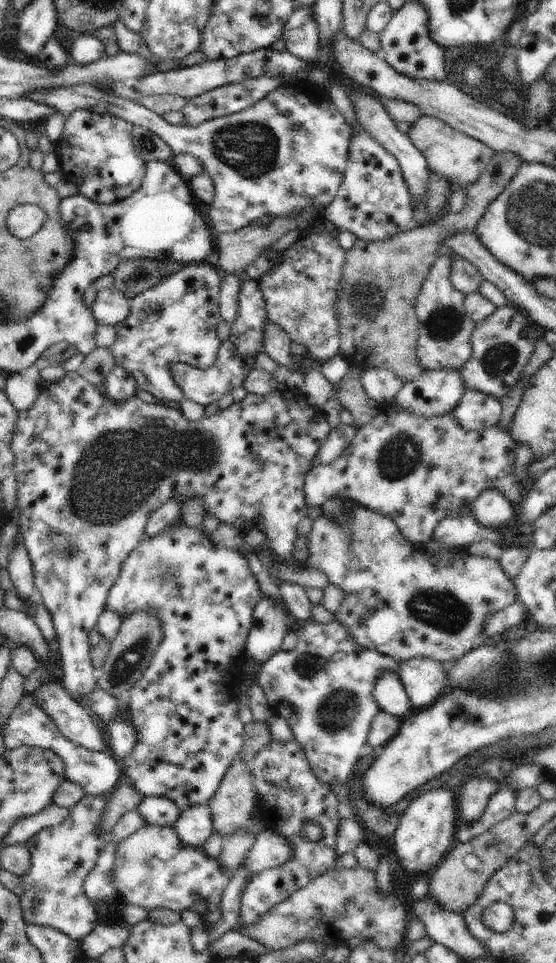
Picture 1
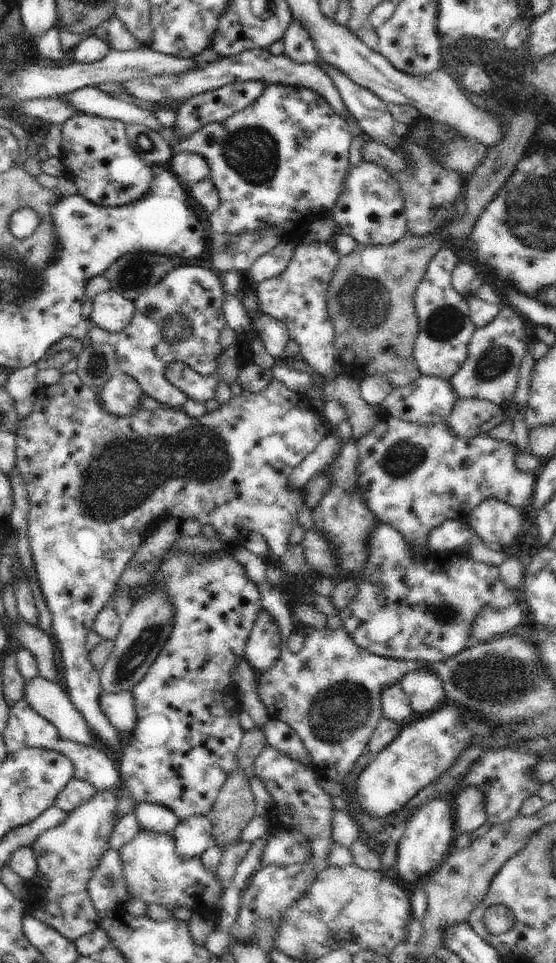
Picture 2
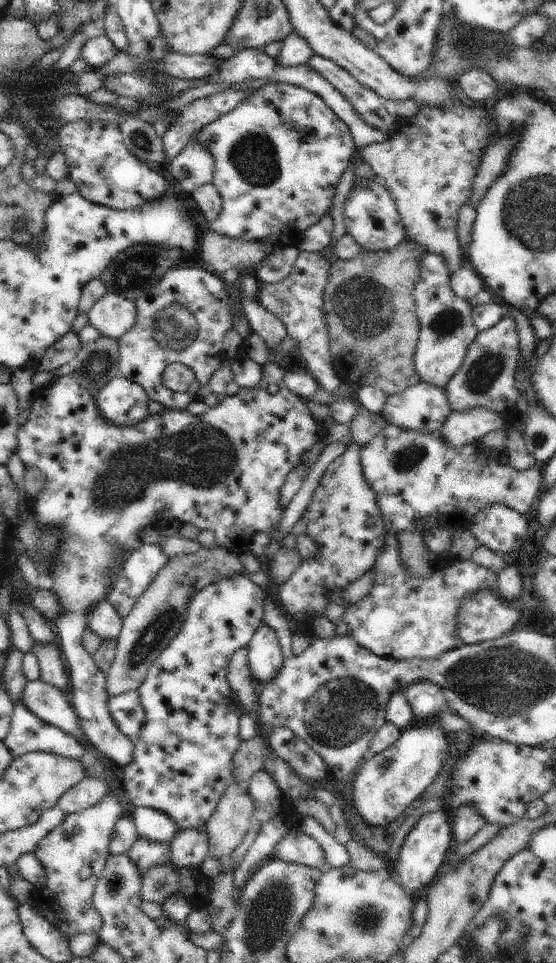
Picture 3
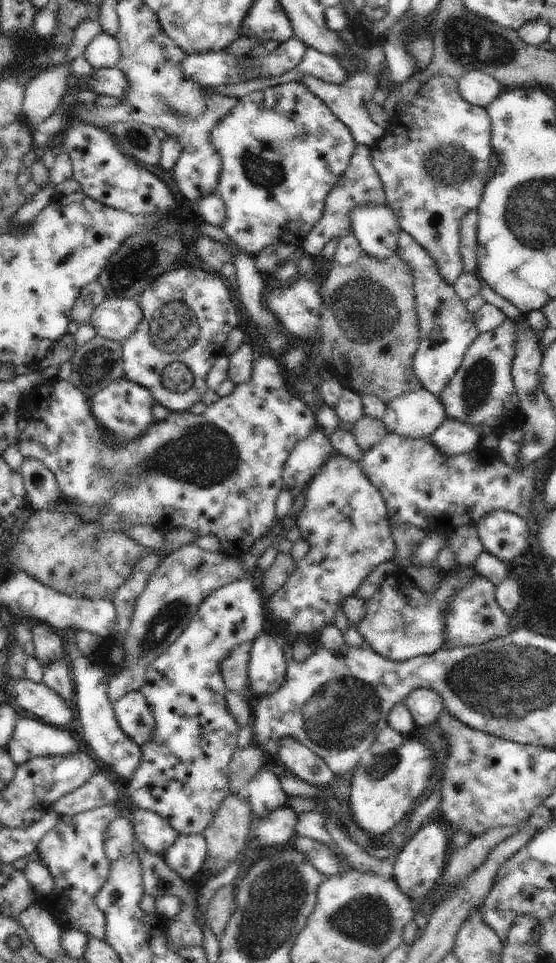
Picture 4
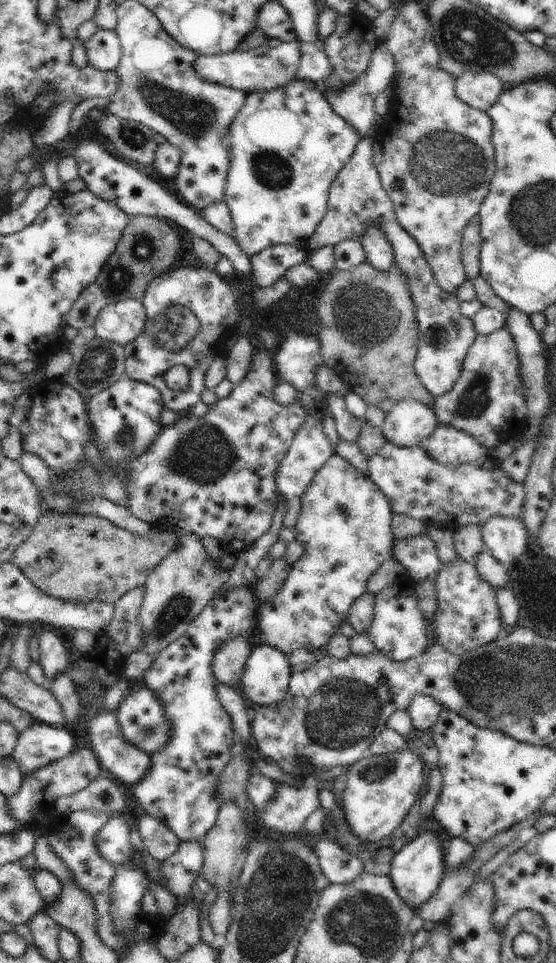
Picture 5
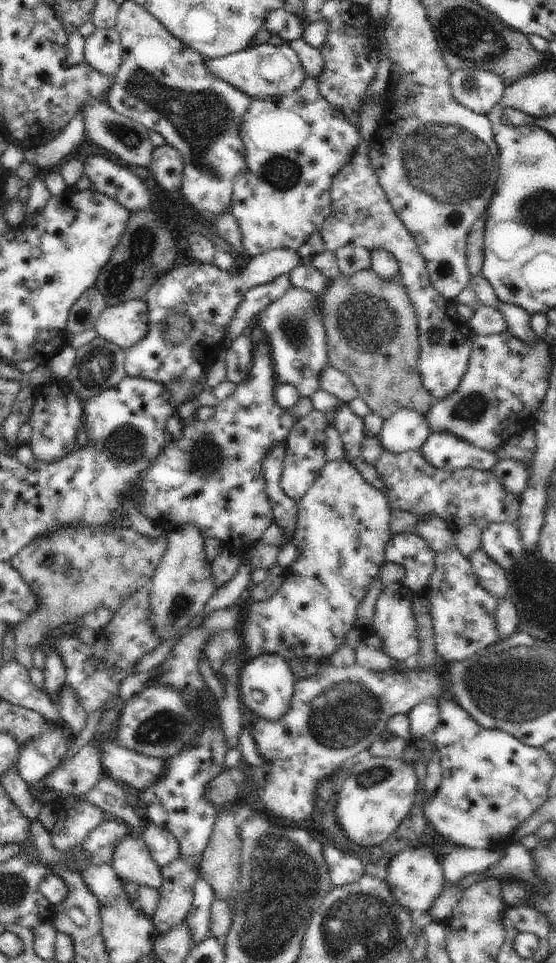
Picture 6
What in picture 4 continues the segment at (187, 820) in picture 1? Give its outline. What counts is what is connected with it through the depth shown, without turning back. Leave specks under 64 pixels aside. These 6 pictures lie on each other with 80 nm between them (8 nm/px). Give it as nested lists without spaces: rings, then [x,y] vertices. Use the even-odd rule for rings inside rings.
[[[178,835],[163,859],[168,868],[181,879],[190,882],[191,878],[201,871],[207,859],[207,842],[204,835]]]

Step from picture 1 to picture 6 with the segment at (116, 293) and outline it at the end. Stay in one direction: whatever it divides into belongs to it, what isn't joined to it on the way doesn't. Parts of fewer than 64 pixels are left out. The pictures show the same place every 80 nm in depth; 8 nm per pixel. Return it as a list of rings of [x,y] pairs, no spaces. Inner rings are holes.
[[[143,299],[106,307],[95,322],[100,337],[125,350],[139,343],[149,331],[149,310]]]

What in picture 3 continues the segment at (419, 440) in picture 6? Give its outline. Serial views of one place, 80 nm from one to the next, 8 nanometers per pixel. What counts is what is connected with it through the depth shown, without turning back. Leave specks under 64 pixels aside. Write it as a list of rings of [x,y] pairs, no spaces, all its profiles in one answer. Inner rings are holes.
[[[421,380],[414,387],[388,397],[380,415],[388,425],[433,433],[442,428],[452,411],[445,390]]]

